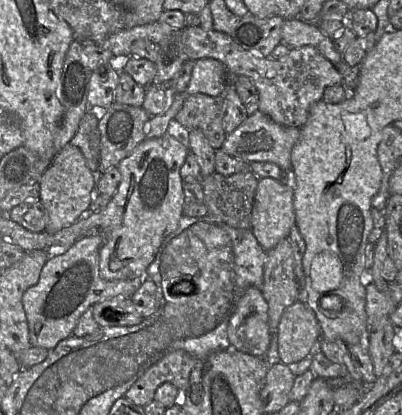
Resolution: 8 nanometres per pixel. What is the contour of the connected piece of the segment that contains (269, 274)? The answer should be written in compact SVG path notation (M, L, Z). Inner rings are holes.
M288 237L267 253L262 293L268 304L270 332L277 335L285 309L301 299L301 289L294 275L293 248Z

